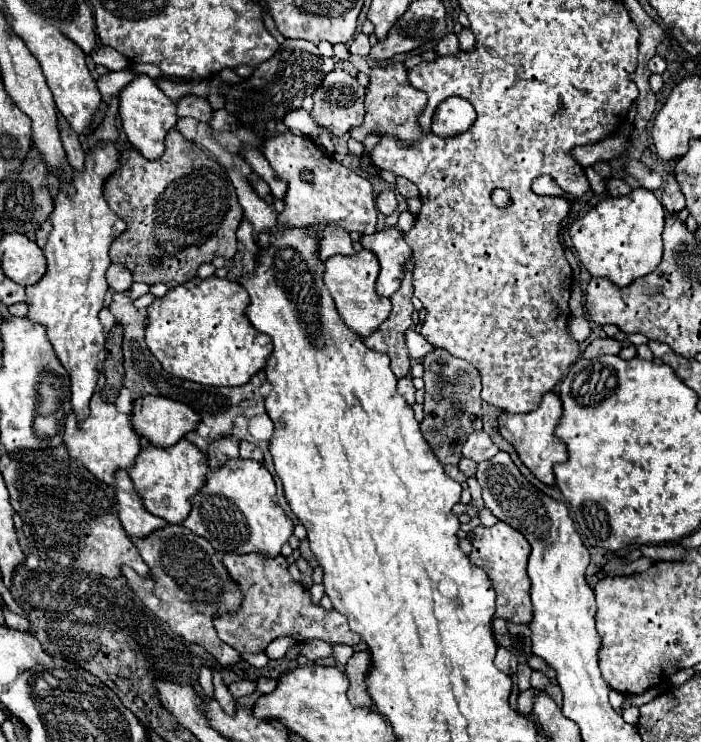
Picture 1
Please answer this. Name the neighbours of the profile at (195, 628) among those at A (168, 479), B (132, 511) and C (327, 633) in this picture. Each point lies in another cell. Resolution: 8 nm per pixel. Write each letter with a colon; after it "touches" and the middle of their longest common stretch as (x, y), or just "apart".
A: touches (174, 523)
B: touches (149, 533)
C: touches (227, 612)

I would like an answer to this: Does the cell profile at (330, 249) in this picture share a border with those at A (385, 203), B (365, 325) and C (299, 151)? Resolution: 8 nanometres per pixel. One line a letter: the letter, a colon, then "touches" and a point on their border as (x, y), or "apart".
A: apart
B: touches (339, 255)
C: touches (337, 224)

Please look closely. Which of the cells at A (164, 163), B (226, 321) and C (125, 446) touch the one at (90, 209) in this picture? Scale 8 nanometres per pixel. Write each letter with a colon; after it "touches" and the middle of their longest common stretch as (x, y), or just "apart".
A: touches (113, 210)
B: apart
C: touches (88, 408)

